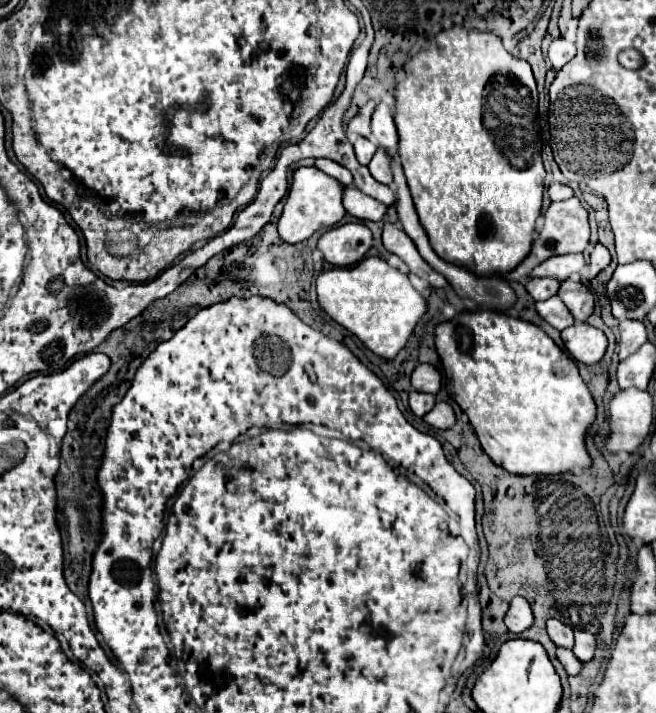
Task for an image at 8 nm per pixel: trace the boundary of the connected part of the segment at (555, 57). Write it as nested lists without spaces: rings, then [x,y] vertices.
[[[557,38],[551,42],[547,56],[549,56],[551,64],[559,70],[563,64],[567,64],[575,56],[575,44],[565,38]]]

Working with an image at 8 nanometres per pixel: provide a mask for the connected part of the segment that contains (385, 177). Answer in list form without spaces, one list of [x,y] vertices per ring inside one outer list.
[[[379,148],[373,156],[373,160],[369,162],[369,170],[371,170],[371,176],[387,186],[393,184],[393,174],[391,174],[391,156],[387,150]]]

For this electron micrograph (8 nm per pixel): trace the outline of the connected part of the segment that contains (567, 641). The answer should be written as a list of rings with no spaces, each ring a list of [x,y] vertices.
[[[547,620],[547,632],[551,636],[551,640],[555,642],[555,646],[561,646],[561,648],[567,648],[571,650],[575,638],[573,638],[573,628],[563,624],[561,620]]]

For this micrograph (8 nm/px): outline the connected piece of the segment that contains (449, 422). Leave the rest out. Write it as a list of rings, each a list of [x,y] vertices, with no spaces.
[[[437,402],[433,410],[429,410],[423,420],[435,428],[451,428],[455,424],[455,412],[447,402]]]

